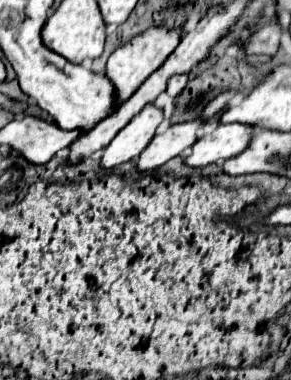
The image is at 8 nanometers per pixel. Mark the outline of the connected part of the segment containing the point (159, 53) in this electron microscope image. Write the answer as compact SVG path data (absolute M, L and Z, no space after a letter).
M151 28L151 30L145 30L143 34L135 36L125 46L117 48L109 56L105 76L109 76L109 80L113 80L113 84L117 84L117 92L121 92L121 104L125 100L129 100L131 94L149 78L149 74L155 72L167 60L167 56L177 48L177 44L179 44L179 30Z

